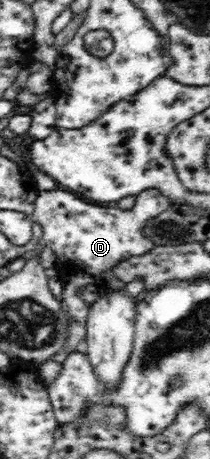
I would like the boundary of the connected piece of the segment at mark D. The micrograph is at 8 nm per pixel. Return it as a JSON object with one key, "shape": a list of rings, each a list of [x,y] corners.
{"shape":[[[60,189],[43,190],[35,200],[34,222],[42,225],[42,242],[56,255],[55,267],[64,285],[62,308],[73,318],[64,351],[73,352],[77,343],[85,339],[89,305],[79,296],[81,289],[101,288],[101,271],[111,271],[117,261],[129,255],[143,255],[155,247],[155,240],[144,233],[145,224],[169,209],[169,200],[157,189],[142,191],[136,195],[136,202],[130,211],[120,208],[91,205],[74,193]]]}

